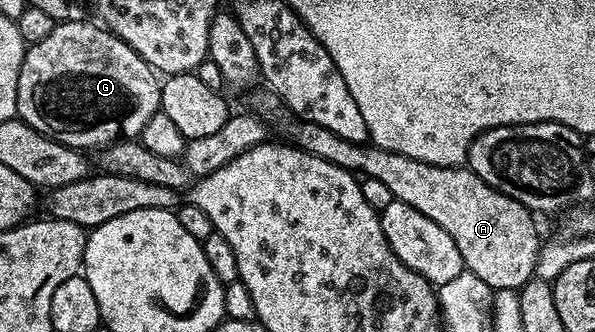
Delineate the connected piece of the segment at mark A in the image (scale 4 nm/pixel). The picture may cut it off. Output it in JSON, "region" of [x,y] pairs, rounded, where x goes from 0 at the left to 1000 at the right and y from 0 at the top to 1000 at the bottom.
{"region":[[[450,271],[430,277],[424,280],[424,334],[447,377],[479,386],[487,410],[481,413],[494,446],[508,446],[511,458],[529,464],[608,533],[637,536],[637,548],[645,548],[657,569],[662,602],[684,608],[684,620],[704,633],[704,645],[718,645],[724,669],[738,669],[738,681],[765,717],[765,741],[771,741],[785,816],[798,825],[798,837],[812,837],[830,883],[871,877],[887,843],[897,840],[913,711],[903,702],[897,642],[879,620],[879,608],[866,608],[866,596],[832,572],[832,560],[818,560],[818,548],[812,548],[812,536],[785,500],[724,500],[718,488],[703,488],[699,476],[634,446],[624,428],[583,428],[583,416],[570,416],[570,404],[556,404],[556,392],[529,380],[529,367],[499,358],[462,280]]]}

